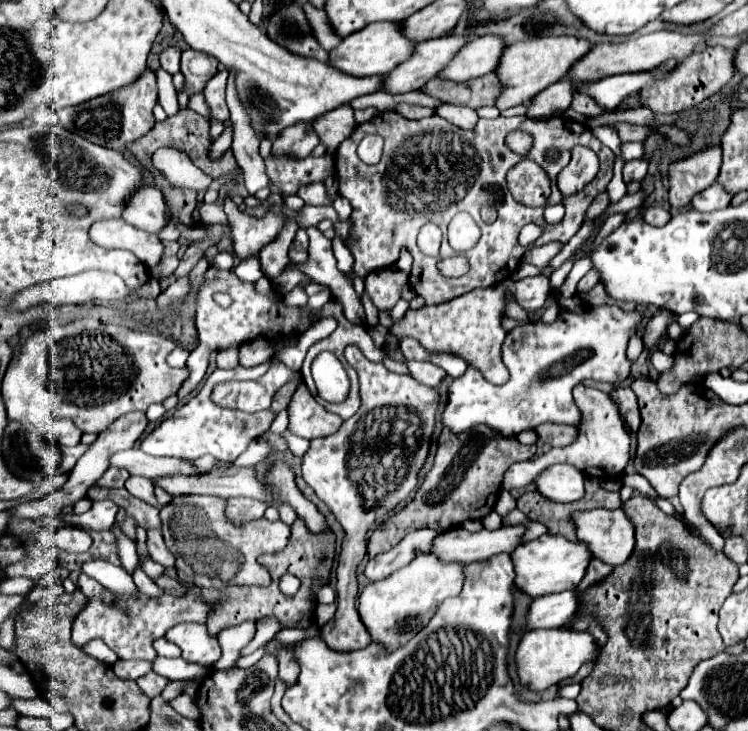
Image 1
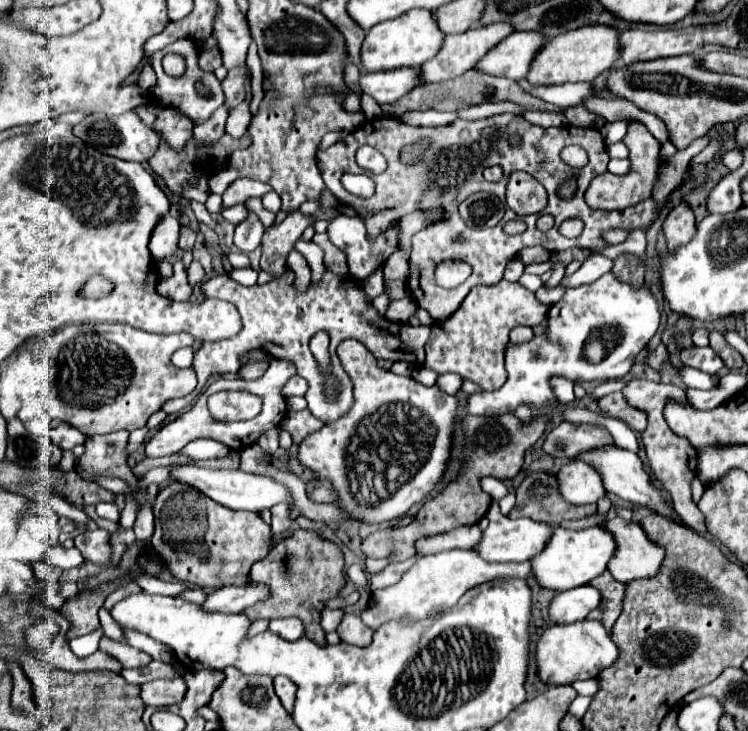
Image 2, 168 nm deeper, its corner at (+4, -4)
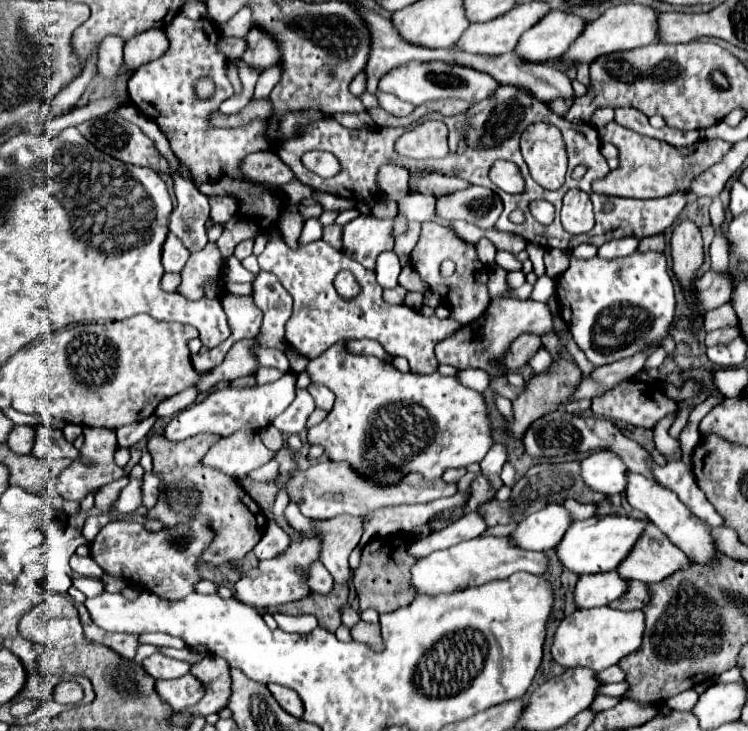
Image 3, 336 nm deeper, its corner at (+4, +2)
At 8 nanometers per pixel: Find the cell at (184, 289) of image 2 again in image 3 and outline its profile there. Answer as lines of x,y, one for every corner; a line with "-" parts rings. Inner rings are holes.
208,243
202,251
190,255
190,263
186,263
186,267
182,271
180,293
188,299
202,299
206,295
206,285
216,283
222,277
222,273
224,273
224,257
222,257
220,249
216,247
216,243

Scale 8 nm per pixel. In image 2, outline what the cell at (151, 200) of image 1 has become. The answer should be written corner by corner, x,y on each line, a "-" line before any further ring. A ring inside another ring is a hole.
164,215
156,223
148,243
148,249
156,261
164,261
168,255
172,255
178,249
178,231
180,223
170,215

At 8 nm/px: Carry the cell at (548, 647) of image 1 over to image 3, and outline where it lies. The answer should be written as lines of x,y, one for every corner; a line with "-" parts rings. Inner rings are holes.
612,607
578,609
566,617
554,635
552,657
562,667
590,667
594,671
604,671
616,665
622,657
630,655
642,645
644,637
644,611
618,611

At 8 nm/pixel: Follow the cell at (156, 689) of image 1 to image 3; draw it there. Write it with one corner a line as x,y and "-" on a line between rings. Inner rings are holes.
186,673
184,677
178,677
178,679
156,681
156,691
176,711
192,707
192,705
196,705
204,697
202,683
194,675
190,675
190,673

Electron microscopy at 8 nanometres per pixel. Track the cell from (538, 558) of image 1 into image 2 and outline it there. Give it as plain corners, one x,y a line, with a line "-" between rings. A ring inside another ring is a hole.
558,527
552,539
546,543
546,547
530,559
532,575
536,577
538,585
544,589
568,591
586,585
590,579
598,577
606,569
606,563
612,557
614,549
616,549
614,539
610,537
610,533
606,533
600,527
588,527
580,531

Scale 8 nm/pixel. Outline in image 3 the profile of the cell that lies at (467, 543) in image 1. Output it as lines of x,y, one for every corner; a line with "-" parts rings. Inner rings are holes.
550,503
542,511
518,523
518,529
514,531
512,539
522,549
548,551
562,541
564,533
570,529
572,523
574,519
564,505

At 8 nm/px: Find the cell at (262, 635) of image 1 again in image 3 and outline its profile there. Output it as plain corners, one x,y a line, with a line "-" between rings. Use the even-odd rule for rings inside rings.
272,613
272,617
278,623
278,627
288,633
310,633
312,629
318,627
318,621
312,615
294,617
294,615
284,615
284,613

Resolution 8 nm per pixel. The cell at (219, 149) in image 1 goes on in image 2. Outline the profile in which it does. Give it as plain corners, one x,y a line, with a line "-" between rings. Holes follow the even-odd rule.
248,103
246,105
238,105
234,111
230,111
228,121
226,121
226,133
234,139
240,139
246,135
248,125
250,125
250,111
248,111

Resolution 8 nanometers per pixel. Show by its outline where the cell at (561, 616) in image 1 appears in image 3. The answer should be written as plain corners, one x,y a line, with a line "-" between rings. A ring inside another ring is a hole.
618,571
580,575
580,581
576,583
576,591
574,591
576,607
590,609
590,607
608,605
626,593
628,583
630,581
620,577

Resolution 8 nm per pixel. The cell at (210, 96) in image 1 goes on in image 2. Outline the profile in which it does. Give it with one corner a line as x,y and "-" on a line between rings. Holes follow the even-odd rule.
230,69
226,79
222,81
222,91
224,91
224,107
230,111
234,105
242,103
242,93
244,93
244,81
246,81
246,71
244,69

